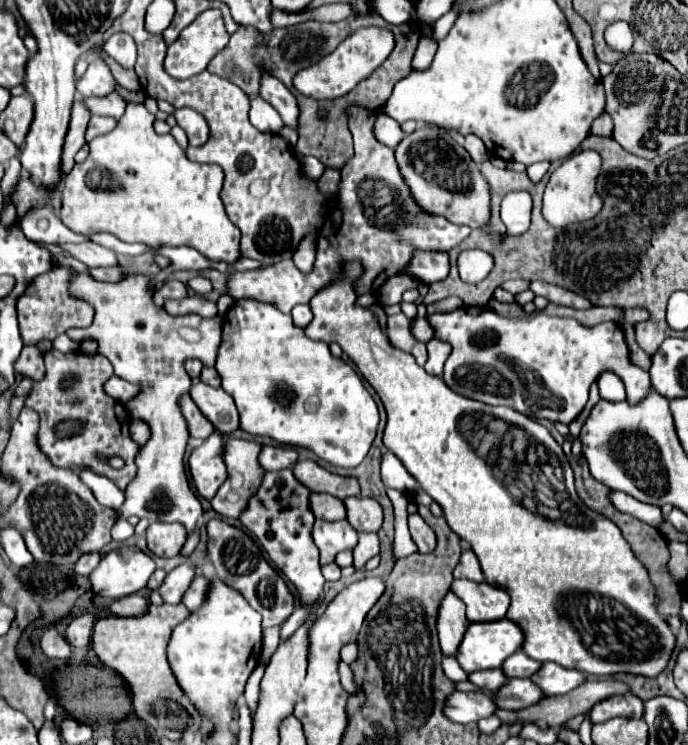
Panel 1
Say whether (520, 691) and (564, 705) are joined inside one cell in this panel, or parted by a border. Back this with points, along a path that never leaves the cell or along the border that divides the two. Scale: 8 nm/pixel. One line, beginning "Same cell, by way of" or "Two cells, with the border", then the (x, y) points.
Two cells, with the border (498, 709), (510, 711), (524, 710), (525, 708), (530, 708), (531, 706), (538, 704), (541, 700), (543, 700), (543, 698), (545, 698), (546, 695)

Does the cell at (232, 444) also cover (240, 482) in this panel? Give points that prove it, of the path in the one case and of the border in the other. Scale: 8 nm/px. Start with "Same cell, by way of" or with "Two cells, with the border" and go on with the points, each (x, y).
Same cell, by way of (238, 477)

